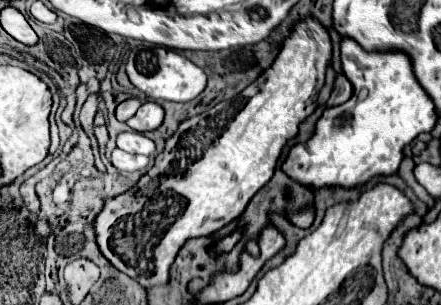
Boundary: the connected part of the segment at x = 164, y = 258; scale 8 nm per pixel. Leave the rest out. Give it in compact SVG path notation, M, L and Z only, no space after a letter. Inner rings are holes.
M308 16L308 18L304 18L304 20L298 20L298 24L296 24L294 30L290 32L290 36L284 40L282 50L280 50L280 54L276 56L276 60L272 62L272 66L268 66L268 68L266 68L248 88L244 88L236 98L224 100L224 102L220 102L220 104L214 106L214 108L210 108L210 110L206 110L206 112L202 112L202 114L198 114L198 116L192 116L192 118L184 120L184 122L178 126L178 130L166 140L164 152L156 156L154 166L152 166L144 176L140 176L138 184L136 184L134 188L130 188L128 192L118 194L118 196L114 196L114 198L110 198L110 200L104 202L104 208L98 212L98 216L94 218L94 224L92 224L94 234L96 234L96 244L98 244L100 252L102 252L102 256L104 256L106 260L110 260L120 272L124 272L126 276L138 280L144 288L152 288L152 286L156 286L156 284L166 284L166 282L168 282L168 270L170 270L174 258L178 256L180 248L182 248L188 240L192 240L192 238L202 238L202 236L212 236L214 232L218 232L220 228L224 228L226 224L230 224L232 220L236 220L236 218L244 212L244 208L246 208L246 204L252 200L252 196L272 178L274 168L276 168L276 162L278 162L278 158L280 158L284 146L288 144L288 140L296 138L300 122L304 122L304 120L318 108L318 94L320 94L320 90L322 90L322 86L324 86L328 66L332 66L332 40L330 40L328 30L320 24L318 18ZM308 24L314 24L314 32L310 32Z

